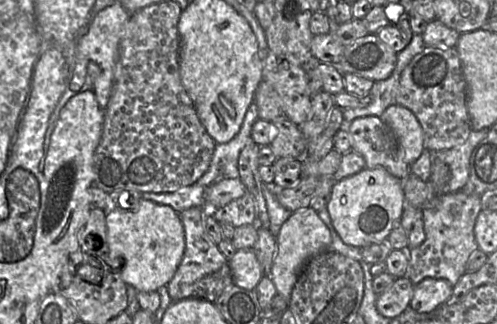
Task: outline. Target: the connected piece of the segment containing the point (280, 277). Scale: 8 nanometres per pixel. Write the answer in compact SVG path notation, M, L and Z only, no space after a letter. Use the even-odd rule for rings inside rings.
M308 207L291 214L276 236L276 253L270 271L270 278L279 295L290 300L292 290L307 261L330 249L331 241L330 231L315 209Z

